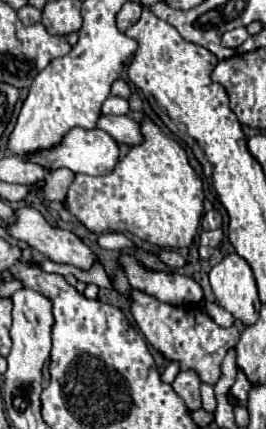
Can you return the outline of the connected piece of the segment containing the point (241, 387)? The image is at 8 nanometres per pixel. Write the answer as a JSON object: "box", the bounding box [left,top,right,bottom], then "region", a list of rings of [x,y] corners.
{"box":[230,370,250,404],"region":[[[238,370],[238,374],[236,374],[236,382],[234,382],[234,386],[230,388],[230,394],[232,394],[238,402],[246,404],[248,390],[250,390],[250,380],[244,376],[244,372],[242,372],[242,370]]]}

